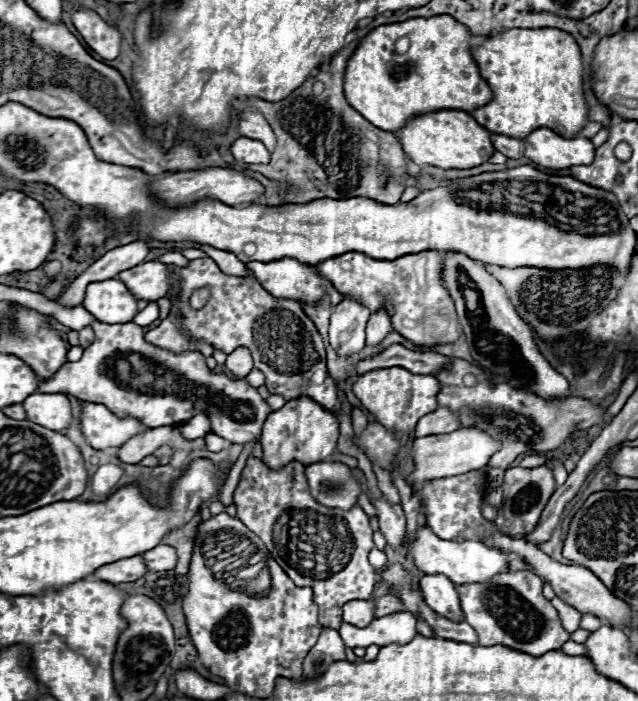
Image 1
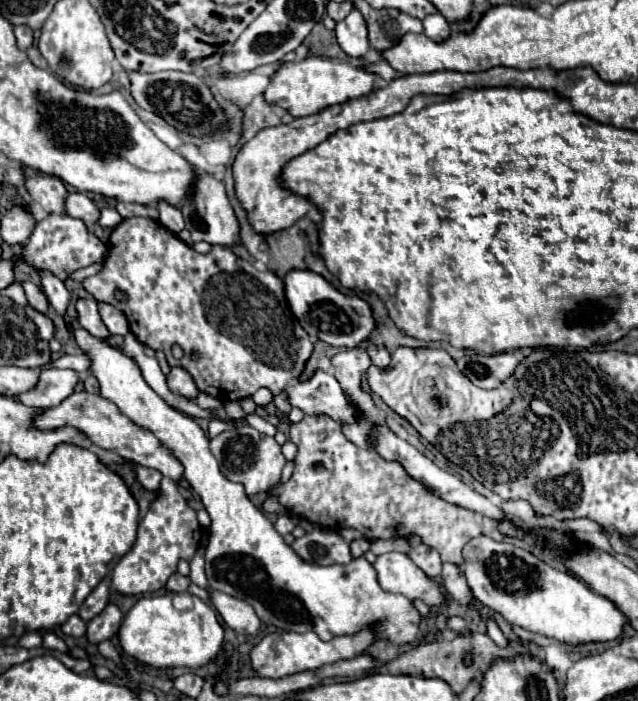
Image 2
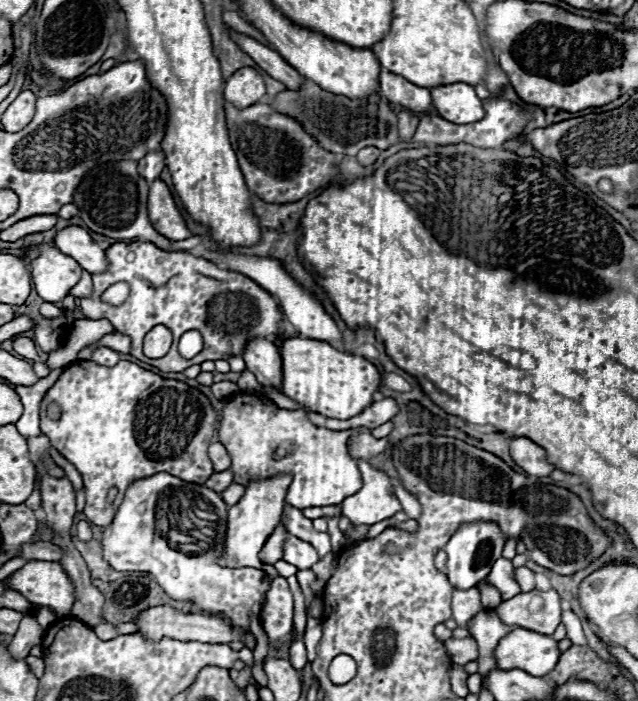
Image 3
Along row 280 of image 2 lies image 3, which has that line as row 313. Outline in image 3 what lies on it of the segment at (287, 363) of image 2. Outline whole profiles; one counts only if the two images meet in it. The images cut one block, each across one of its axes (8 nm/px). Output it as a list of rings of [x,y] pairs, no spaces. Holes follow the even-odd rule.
[[[116,242],[112,244],[108,250],[106,250],[106,256],[108,256],[108,270],[104,274],[94,274],[92,280],[94,280],[94,298],[80,298],[80,308],[84,312],[86,318],[90,320],[98,320],[98,318],[108,318],[114,326],[116,332],[124,334],[124,336],[130,336],[132,340],[132,348],[130,348],[130,354],[136,356],[138,360],[146,362],[146,364],[152,364],[156,368],[160,368],[162,372],[182,372],[194,364],[202,364],[206,360],[228,360],[232,356],[242,356],[244,348],[248,346],[248,342],[256,336],[256,338],[276,338],[276,340],[282,340],[284,338],[284,330],[282,330],[282,312],[276,304],[276,300],[272,298],[270,292],[266,292],[264,288],[260,288],[254,280],[250,280],[248,276],[242,276],[238,272],[230,272],[230,270],[220,270],[216,268],[214,264],[210,264],[208,260],[204,258],[196,258],[192,254],[186,254],[186,252],[164,252],[160,248],[156,248],[154,244],[150,242]],[[116,282],[128,282],[130,284],[130,298],[122,304],[122,306],[110,306],[100,298],[100,294],[116,284]],[[156,324],[164,324],[170,328],[170,332],[174,334],[174,342],[172,342],[172,348],[170,352],[164,356],[164,358],[158,358],[158,360],[152,360],[152,358],[146,358],[142,354],[142,338],[146,336],[148,330],[152,330]],[[188,330],[198,330],[204,338],[204,350],[200,352],[200,356],[192,358],[192,360],[184,360],[180,354],[178,354],[178,340],[184,332]]]

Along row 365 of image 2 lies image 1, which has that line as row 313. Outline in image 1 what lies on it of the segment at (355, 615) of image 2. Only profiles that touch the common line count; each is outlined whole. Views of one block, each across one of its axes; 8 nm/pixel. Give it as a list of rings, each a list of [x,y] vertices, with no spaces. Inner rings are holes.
[[[116,278],[90,282],[82,306],[106,324],[126,324],[138,314],[138,300],[132,292]]]

